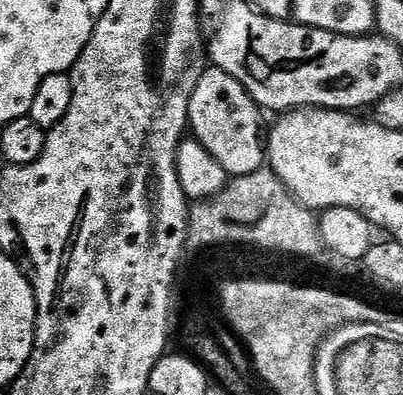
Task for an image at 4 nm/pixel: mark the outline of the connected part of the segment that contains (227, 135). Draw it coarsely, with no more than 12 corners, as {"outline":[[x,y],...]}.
{"outline":[[225,70],[190,96],[195,141],[233,179],[266,166],[261,107]]}

